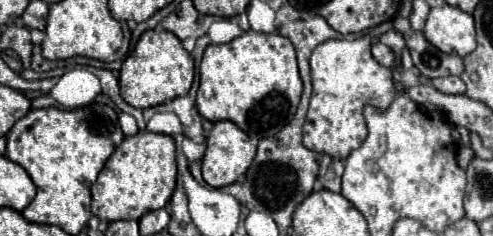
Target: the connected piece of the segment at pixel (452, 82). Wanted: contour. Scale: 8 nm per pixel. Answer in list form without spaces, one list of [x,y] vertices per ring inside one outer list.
[[[460,76],[432,78],[432,80],[430,80],[430,84],[432,84],[436,90],[444,92],[444,94],[464,94],[464,90],[466,90],[466,86],[464,86],[464,82],[462,82],[462,78],[460,78]]]

